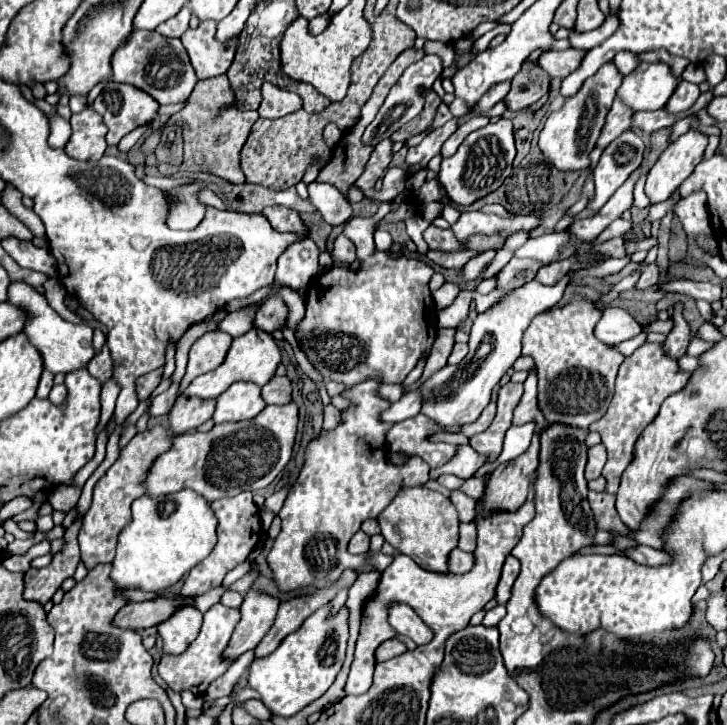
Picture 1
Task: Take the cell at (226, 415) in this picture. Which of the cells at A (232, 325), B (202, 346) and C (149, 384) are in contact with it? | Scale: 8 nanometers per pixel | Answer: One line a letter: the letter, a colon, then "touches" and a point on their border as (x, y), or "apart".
A: apart
B: apart
C: apart

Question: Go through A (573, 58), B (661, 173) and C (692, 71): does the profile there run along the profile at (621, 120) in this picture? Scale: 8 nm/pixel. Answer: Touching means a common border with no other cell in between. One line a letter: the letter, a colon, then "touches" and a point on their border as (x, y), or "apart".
A: apart
B: apart
C: apart

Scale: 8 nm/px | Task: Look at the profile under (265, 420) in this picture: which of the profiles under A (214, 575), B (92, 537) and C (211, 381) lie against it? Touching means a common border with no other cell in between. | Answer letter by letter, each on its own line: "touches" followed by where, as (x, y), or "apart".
A: touches (232, 495)
B: touches (153, 464)
C: apart

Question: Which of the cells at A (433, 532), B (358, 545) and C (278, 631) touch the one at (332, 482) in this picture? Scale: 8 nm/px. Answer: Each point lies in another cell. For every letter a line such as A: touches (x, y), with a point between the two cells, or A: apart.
A: touches (395, 494)
B: touches (349, 542)
C: touches (337, 582)

